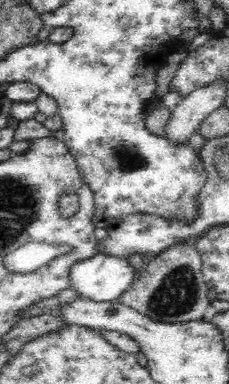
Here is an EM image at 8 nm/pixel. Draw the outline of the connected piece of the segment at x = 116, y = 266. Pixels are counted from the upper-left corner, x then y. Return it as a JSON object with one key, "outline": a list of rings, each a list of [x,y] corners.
{"outline":[[[101,253],[73,265],[71,287],[85,299],[103,303],[117,300],[138,275],[128,258]]]}

